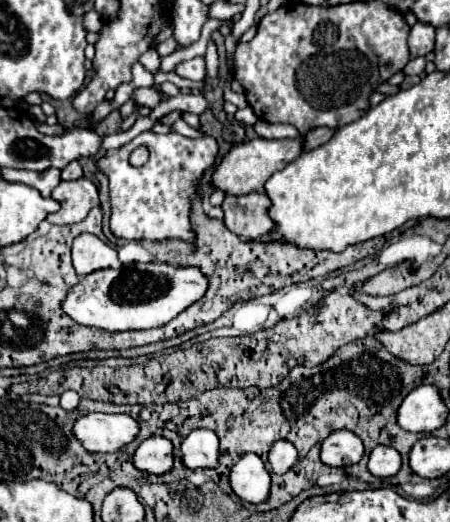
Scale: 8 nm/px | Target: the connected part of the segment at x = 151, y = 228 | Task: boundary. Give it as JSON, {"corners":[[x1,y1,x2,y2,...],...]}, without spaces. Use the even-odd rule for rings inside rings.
{"corners":[[141,133,121,149,107,153,105,157,99,159,97,171,105,173,109,177,109,195,111,195,111,233,119,239,129,239,129,241,165,241,165,239,181,239,187,243,195,243,197,235,191,227,191,199,199,191,199,181,203,173,215,165,219,153,219,145,213,137,199,137,199,139,189,139,179,133,167,133,167,135,157,135,157,133],[147,145,151,157,143,167,133,167,129,163,129,153,139,147]]}

